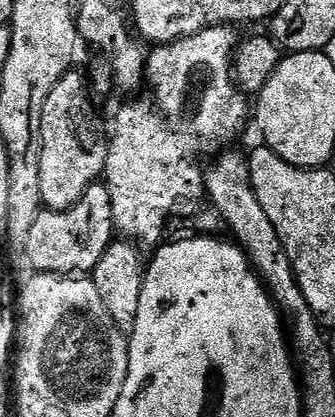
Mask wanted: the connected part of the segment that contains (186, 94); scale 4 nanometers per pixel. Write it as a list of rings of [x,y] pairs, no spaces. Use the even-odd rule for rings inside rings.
[[[220,26],[217,28],[206,28],[192,36],[186,36],[180,40],[174,40],[172,44],[160,44],[152,47],[146,53],[145,63],[143,66],[143,78],[145,88],[151,93],[144,100],[135,100],[132,104],[127,104],[115,116],[115,133],[109,136],[107,145],[107,171],[105,173],[105,183],[109,190],[109,202],[113,202],[113,222],[115,223],[115,231],[120,237],[126,238],[128,241],[134,242],[140,249],[154,250],[160,247],[161,241],[164,239],[163,227],[167,224],[167,215],[175,208],[178,200],[195,200],[198,196],[202,197],[205,192],[205,172],[199,168],[199,159],[202,156],[206,158],[214,157],[216,154],[230,149],[231,144],[243,132],[243,127],[247,124],[247,116],[249,120],[249,104],[247,108],[248,97],[244,95],[238,84],[233,79],[233,53],[237,47],[237,39],[235,40],[236,29],[231,26]]]

